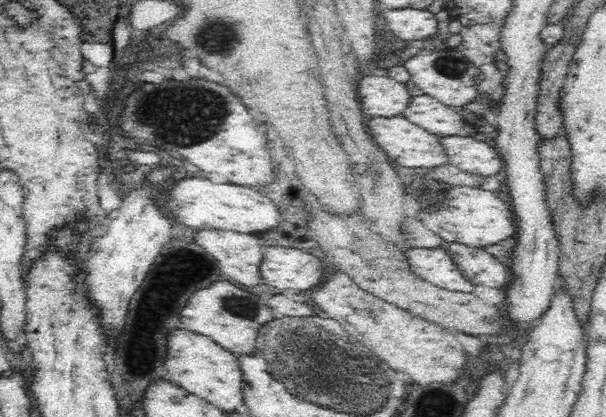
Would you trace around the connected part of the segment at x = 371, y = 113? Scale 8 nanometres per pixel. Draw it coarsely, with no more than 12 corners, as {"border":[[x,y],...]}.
{"border":[[388,75],[358,81],[369,117],[403,116],[412,95]]}

